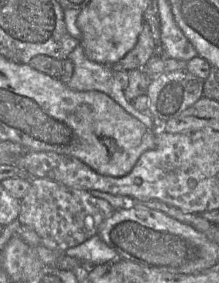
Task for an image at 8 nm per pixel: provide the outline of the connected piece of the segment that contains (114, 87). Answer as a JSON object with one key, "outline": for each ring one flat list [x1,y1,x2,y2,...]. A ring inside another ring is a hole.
{"outline":[[79,43,68,58,74,64,74,72,67,87,74,91,99,91,120,105,128,114,139,120,148,129,153,131,155,124,151,117,137,111,126,98,113,77,113,67,91,61,85,55,83,47]]}

